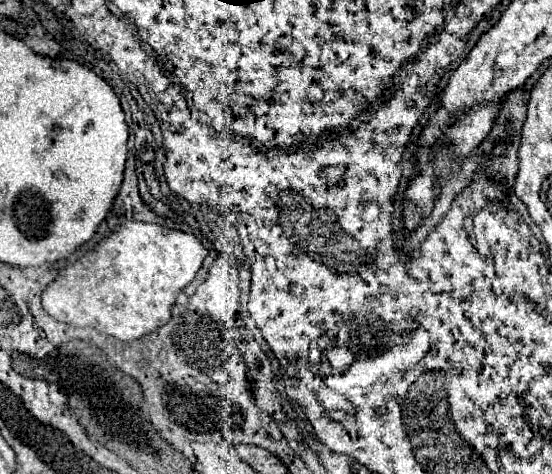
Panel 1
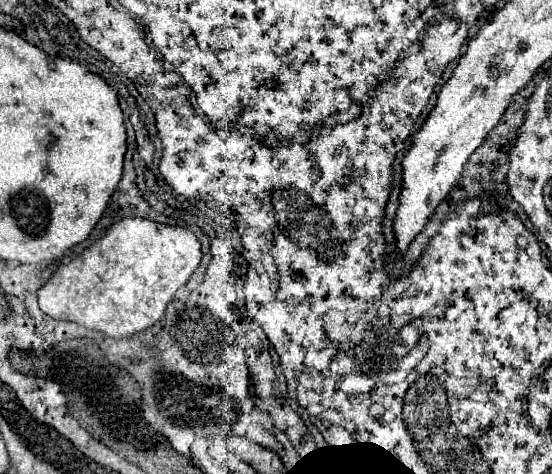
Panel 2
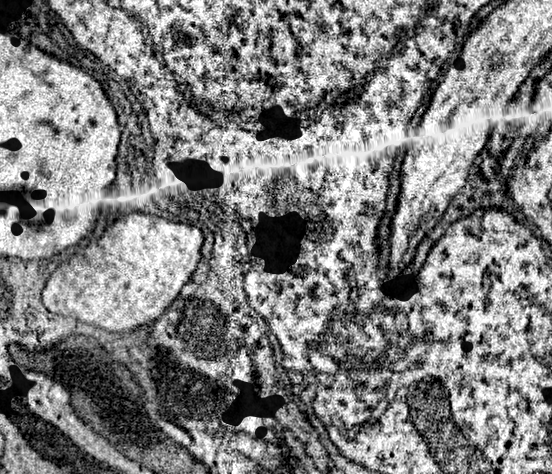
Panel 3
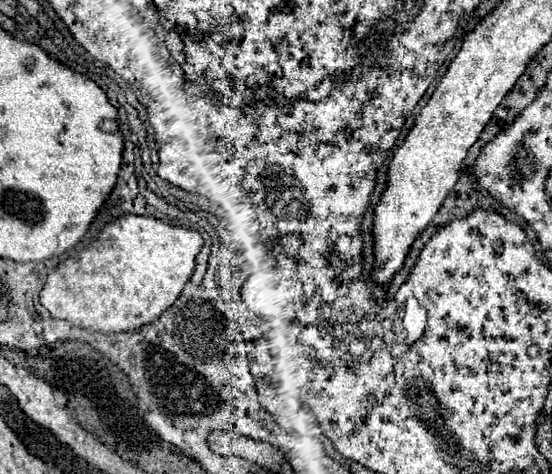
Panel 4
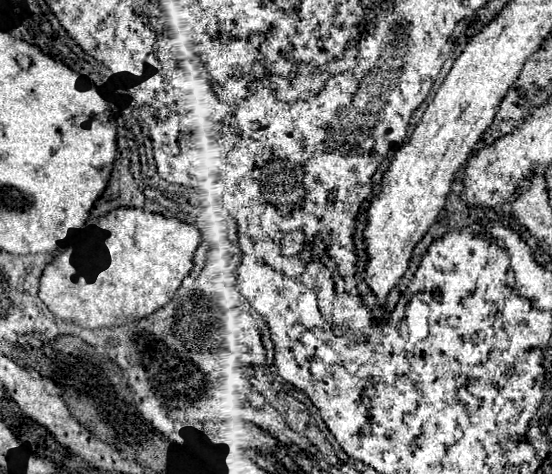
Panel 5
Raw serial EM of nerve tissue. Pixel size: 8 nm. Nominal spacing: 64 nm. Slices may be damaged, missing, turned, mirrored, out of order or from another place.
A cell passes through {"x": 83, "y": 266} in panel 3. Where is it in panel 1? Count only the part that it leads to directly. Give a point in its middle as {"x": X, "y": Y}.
{"x": 128, "y": 287}

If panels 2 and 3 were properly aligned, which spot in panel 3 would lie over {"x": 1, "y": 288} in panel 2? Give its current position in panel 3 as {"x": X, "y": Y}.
{"x": 5, "y": 288}

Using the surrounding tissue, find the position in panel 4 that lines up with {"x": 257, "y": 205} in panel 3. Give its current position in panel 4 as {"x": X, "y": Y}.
{"x": 249, "y": 200}

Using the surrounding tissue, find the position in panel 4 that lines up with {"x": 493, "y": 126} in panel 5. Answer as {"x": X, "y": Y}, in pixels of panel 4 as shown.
{"x": 491, "y": 124}

